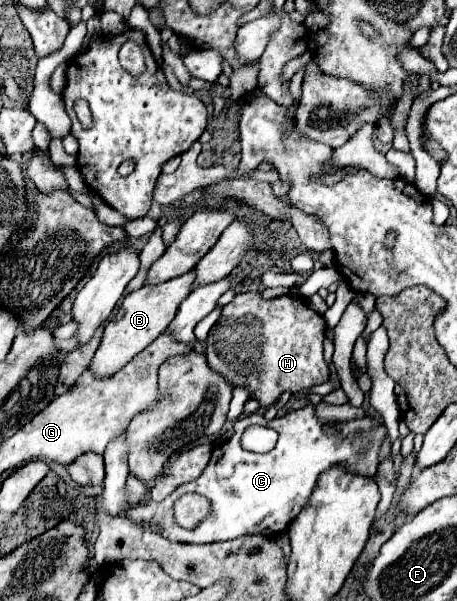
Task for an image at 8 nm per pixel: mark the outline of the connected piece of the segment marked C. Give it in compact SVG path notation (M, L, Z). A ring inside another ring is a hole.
M313 404L293 410L283 418L275 418L273 422L267 422L257 412L243 416L235 422L233 438L213 450L205 472L197 480L181 484L159 504L149 500L147 504L133 506L127 512L127 518L131 518L133 522L141 524L147 530L165 536L171 542L207 544L207 542L225 542L237 536L245 536L247 532L269 534L269 536L281 534L285 532L289 522L301 512L301 508L307 504L311 492L317 486L319 476L325 470L333 466L345 466L349 474L361 474L369 478L375 476L375 460L379 464L379 450L383 440L387 438L387 426L381 418L365 416L365 418L335 422L333 424L335 434L327 434L323 428L325 424L317 418ZM253 424L259 426L265 424L279 432L277 446L271 452L255 454L241 448L241 436ZM187 492L197 492L209 498L213 504L211 518L203 520L193 530L193 534L181 528L173 516L173 502Z

